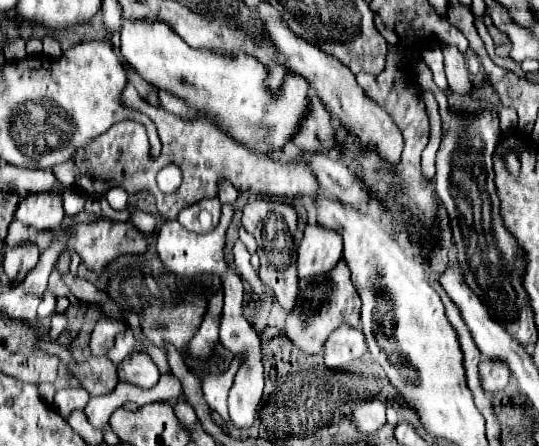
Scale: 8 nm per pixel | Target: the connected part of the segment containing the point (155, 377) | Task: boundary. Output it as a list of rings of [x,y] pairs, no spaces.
[[[137,353],[137,357],[127,357],[117,367],[119,381],[133,383],[141,389],[151,389],[159,381],[159,369],[147,353]]]

